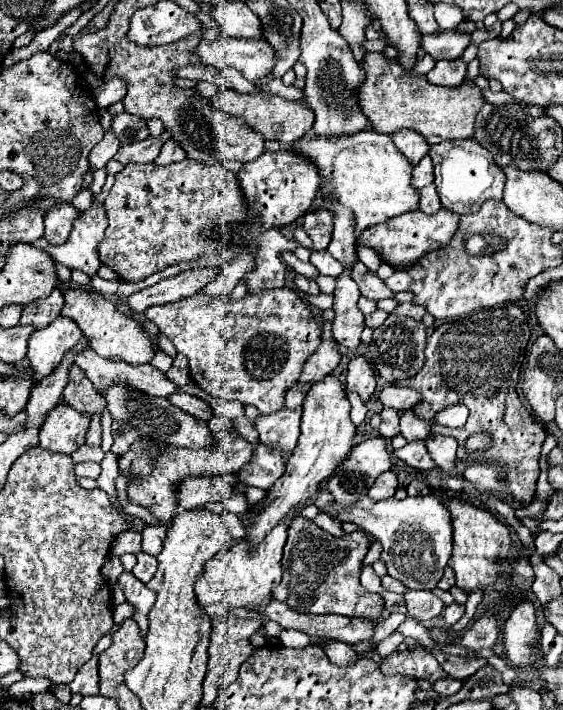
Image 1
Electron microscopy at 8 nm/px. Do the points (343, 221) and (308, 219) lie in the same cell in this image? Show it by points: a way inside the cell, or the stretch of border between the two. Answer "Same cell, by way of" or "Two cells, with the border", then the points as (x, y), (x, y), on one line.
Two cells, with the border (327, 249), (331, 240), (333, 230), (333, 215), (331, 210)

